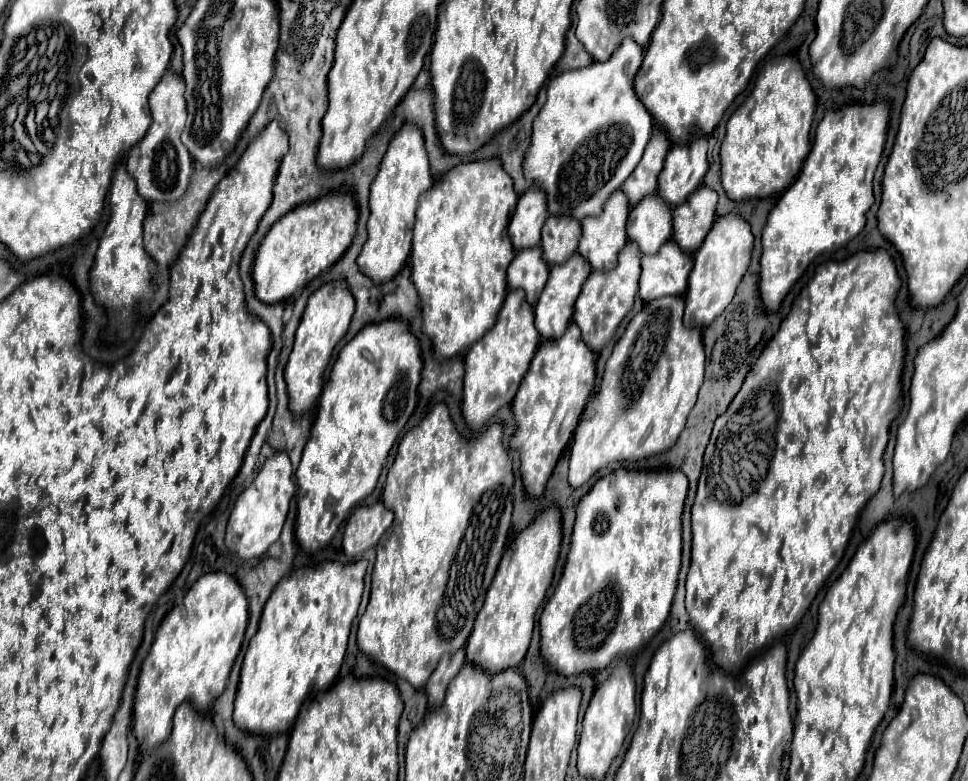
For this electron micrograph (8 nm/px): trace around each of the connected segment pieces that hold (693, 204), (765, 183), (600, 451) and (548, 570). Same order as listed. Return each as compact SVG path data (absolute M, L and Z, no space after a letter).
M702 183L702 189L696 189L682 205L674 207L674 239L678 241L678 245L688 251L688 253L696 253L698 247L702 245L702 241L706 239L708 231L714 225L716 219L716 191L712 191L710 187L706 187Z
M782 55L774 61L768 59L764 63L764 67L756 75L752 93L732 113L732 117L726 123L726 137L720 149L720 161L722 161L722 187L732 201L776 195L786 191L794 183L810 151L808 143L810 143L810 125L814 117L814 107L816 107L816 95L804 75L798 57Z
M662 297L650 301L626 327L624 335L614 345L614 351L606 363L602 385L598 397L592 397L590 405L584 409L580 423L576 427L574 445L570 451L570 473L568 481L576 489L584 485L594 473L610 463L618 461L638 461L656 453L670 449L684 429L686 417L696 403L704 379L704 345L702 331L688 329L682 323L684 297Z
M550 505L548 509L538 513L522 533L516 535L516 539L502 555L498 573L486 593L486 601L476 617L472 635L468 637L466 657L470 663L480 665L490 673L518 667L522 663L532 639L536 609L544 601L544 595L554 579L554 567L560 555L560 545L560 509L556 505Z

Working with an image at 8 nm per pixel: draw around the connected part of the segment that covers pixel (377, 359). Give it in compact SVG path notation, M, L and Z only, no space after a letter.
M394 317L382 323L370 323L362 327L360 333L346 347L342 347L330 371L328 383L324 385L310 439L304 447L302 461L296 469L296 481L298 481L296 539L306 553L314 553L318 547L330 543L342 521L350 515L352 507L374 491L376 481L388 459L388 453L416 407L420 381L422 381L420 345L410 331L410 323L402 317Z

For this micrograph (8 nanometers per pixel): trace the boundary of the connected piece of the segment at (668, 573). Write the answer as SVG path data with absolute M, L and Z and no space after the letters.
M616 469L612 473L606 473L602 479L594 483L594 487L580 499L576 507L576 523L574 523L574 533L572 533L572 547L562 571L562 579L550 597L550 601L544 605L542 615L540 615L540 633L542 633L542 657L546 663L556 669L560 675L574 675L574 673L594 673L598 669L604 669L610 661L622 655L634 655L646 641L650 641L658 629L664 625L670 613L670 605L674 599L674 591L678 585L678 571L680 571L680 557L682 557L682 509L684 509L684 499L688 493L688 479L680 471L670 471L664 469L660 473L650 471L626 471L626 469Z

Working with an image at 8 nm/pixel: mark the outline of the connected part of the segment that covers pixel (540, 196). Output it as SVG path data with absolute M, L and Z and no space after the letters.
M528 189L520 195L512 221L508 225L508 233L516 251L540 245L540 229L546 217L546 193L542 193L542 189Z

